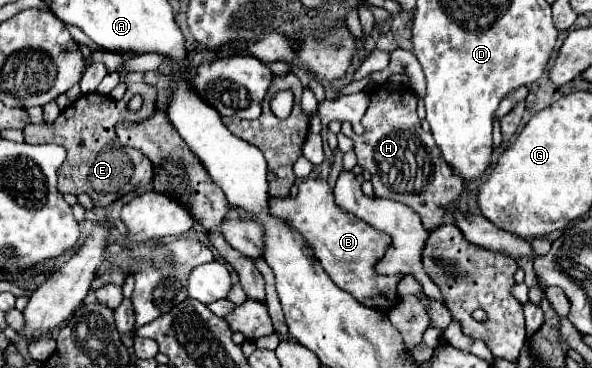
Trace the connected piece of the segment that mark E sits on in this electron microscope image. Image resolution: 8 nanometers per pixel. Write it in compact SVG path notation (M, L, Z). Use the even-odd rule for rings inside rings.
M134 82L128 86L124 98L118 102L112 100L110 96L102 96L96 92L82 94L72 106L62 110L62 114L56 118L56 122L40 124L40 126L28 124L24 128L24 140L28 144L52 142L52 144L64 146L68 156L58 172L60 192L62 194L70 192L74 196L86 192L94 200L94 206L108 206L116 198L120 198L128 192L144 190L148 186L148 182L152 182L152 178L154 178L154 166L150 164L150 158L146 158L138 150L120 146L118 136L116 136L116 124L126 122L126 120L142 122L142 120L150 118L156 112L156 92L158 90L152 84ZM134 94L140 94L144 98L144 106L138 112L128 112L126 104Z

